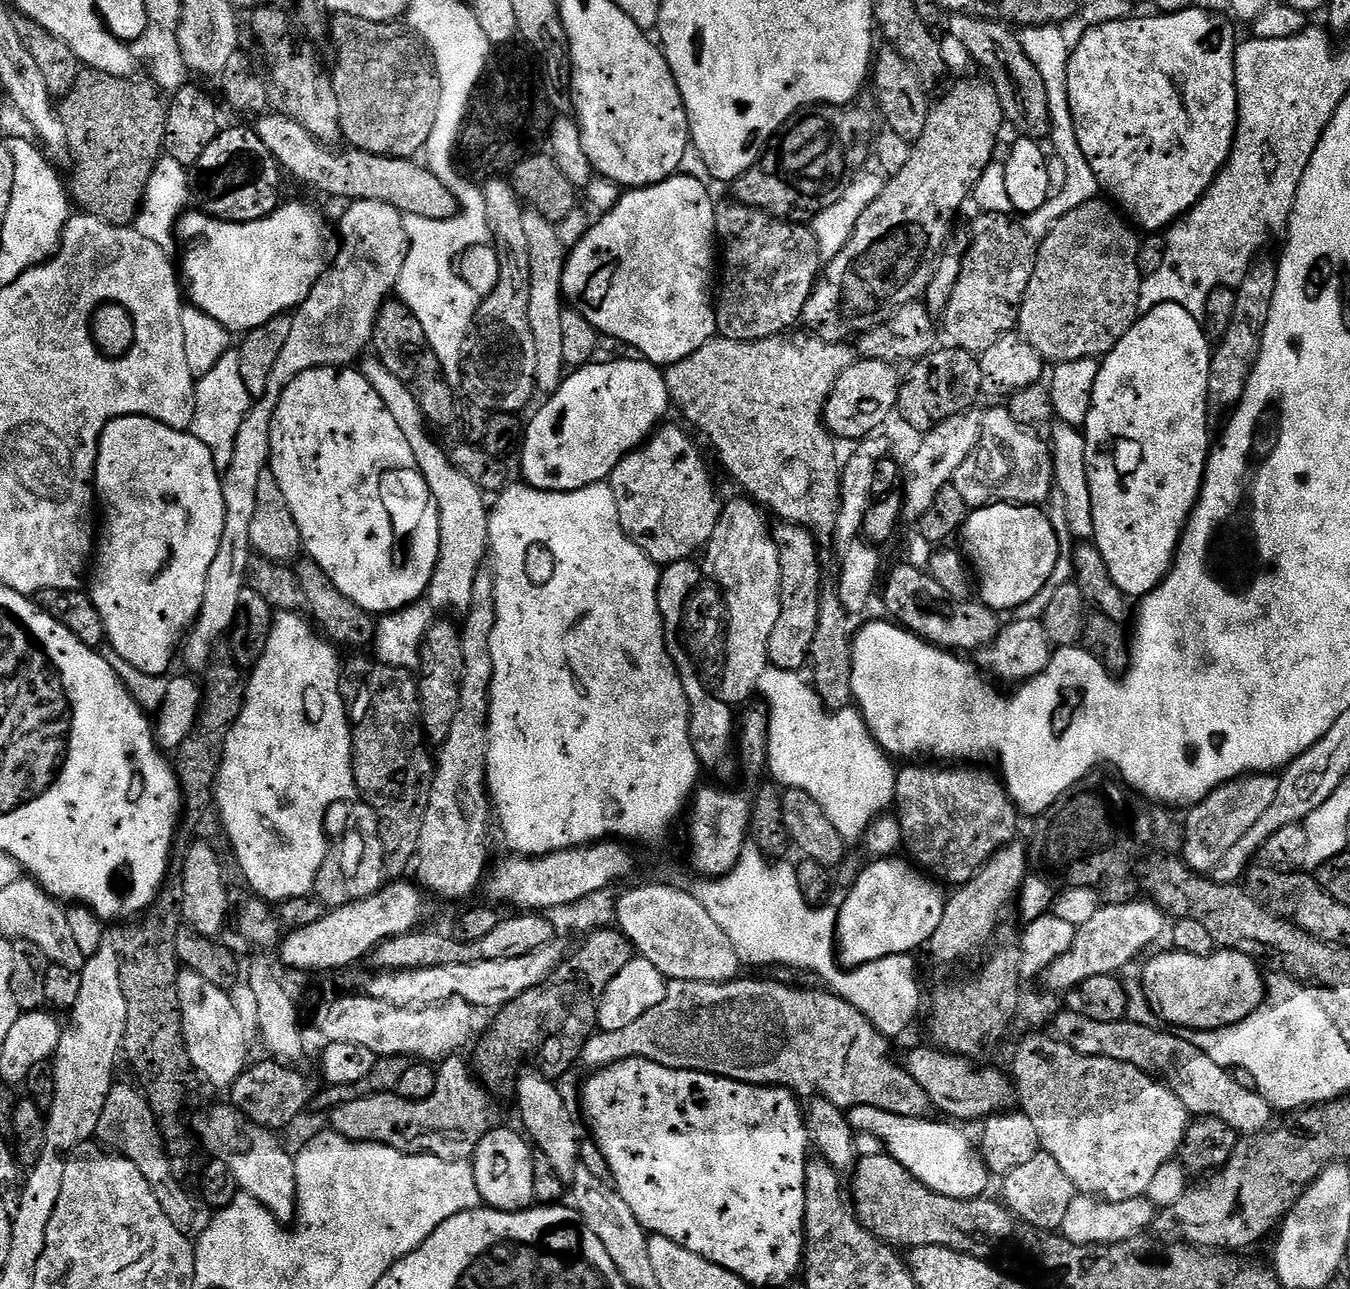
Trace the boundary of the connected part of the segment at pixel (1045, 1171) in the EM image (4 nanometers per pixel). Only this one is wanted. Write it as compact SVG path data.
M1043 1150L1030 1162L1018 1166L1018 1170L1010 1170L1010 1174L1003 1177L1004 1196L1003 1203L1017 1221L1029 1224L1032 1228L1041 1228L1044 1234L1052 1234L1063 1229L1066 1222L1066 1212L1070 1210L1070 1202L1074 1202L1077 1190L1074 1182L1066 1178L1062 1166L1050 1158Z

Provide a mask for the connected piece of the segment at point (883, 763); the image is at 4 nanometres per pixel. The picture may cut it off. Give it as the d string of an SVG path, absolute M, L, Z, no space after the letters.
M770 666L759 679L757 691L761 698L763 696L764 706L768 710L766 766L773 776L771 779L779 787L803 790L818 802L838 834L852 844L858 839L861 841L877 816L895 803L898 772L893 766L893 759L874 739L858 708L849 706L830 711L824 707L816 690L809 683L807 685L802 677L800 672L778 670Z

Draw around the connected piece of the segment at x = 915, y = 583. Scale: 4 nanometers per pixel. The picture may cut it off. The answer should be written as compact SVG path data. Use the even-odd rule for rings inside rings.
M900 562L889 574L888 581L883 581L882 590L883 586L887 615L900 627L907 628L938 648L976 654L989 648L1001 630L1002 620L995 608L989 608L976 598L959 600L957 596L946 594L946 590L942 590L942 586L938 586L936 579L925 569L915 568L907 562Z

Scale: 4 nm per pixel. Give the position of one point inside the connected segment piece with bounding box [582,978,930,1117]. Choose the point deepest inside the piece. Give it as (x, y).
(760, 1032)

